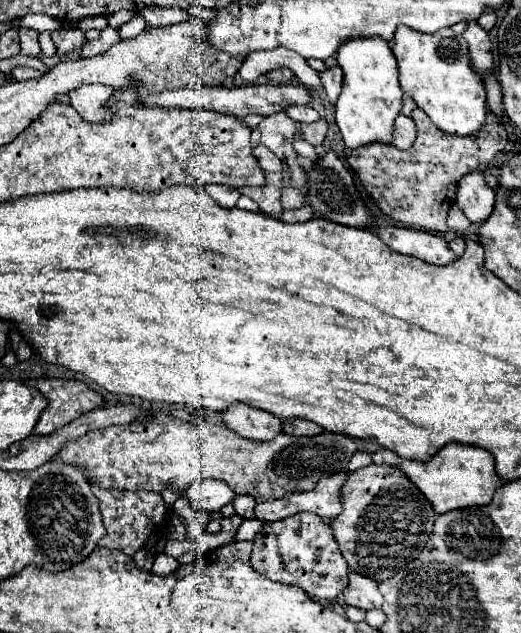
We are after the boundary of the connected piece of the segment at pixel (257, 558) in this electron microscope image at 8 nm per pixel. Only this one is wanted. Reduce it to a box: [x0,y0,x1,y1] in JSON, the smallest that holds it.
[251,514,349,602]

